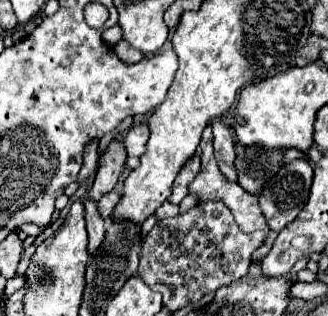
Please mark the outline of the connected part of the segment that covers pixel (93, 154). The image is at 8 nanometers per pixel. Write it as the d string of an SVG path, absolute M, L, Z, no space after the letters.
M92 139L84 147L84 165L78 173L78 185L84 185L90 175L96 173L98 167L98 139Z

